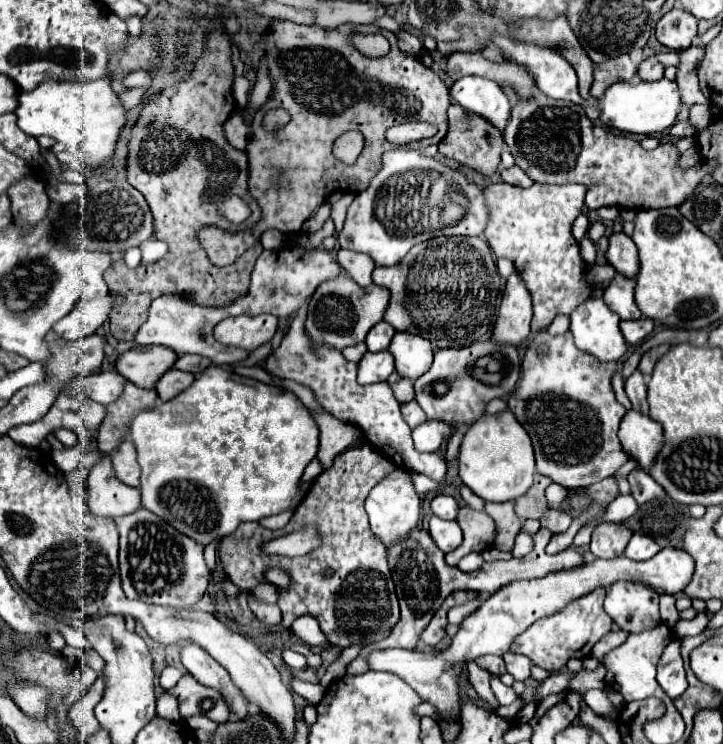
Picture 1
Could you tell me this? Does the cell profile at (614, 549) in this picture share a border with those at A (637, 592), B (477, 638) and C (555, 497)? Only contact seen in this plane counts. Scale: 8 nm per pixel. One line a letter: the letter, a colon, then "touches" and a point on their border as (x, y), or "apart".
A: apart
B: touches (610, 558)
C: apart

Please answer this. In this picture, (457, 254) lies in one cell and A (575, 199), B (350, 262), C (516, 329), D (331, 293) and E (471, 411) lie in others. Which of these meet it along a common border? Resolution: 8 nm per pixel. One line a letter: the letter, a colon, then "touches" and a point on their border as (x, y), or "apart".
A: touches (490, 248)
B: touches (371, 274)
C: touches (495, 321)
D: touches (389, 296)
E: touches (464, 346)

